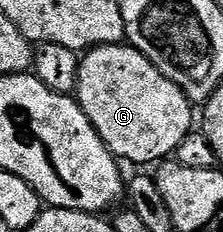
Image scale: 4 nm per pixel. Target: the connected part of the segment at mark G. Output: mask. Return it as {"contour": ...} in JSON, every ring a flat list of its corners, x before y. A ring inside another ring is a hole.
{"contour":[[107,43,104,47,91,48,81,58,80,75,76,79,74,95,80,108,87,113,92,124,96,126,96,132,120,161,129,159,132,163,159,164,175,153,180,142,193,130,194,107,185,88,131,45]]}

